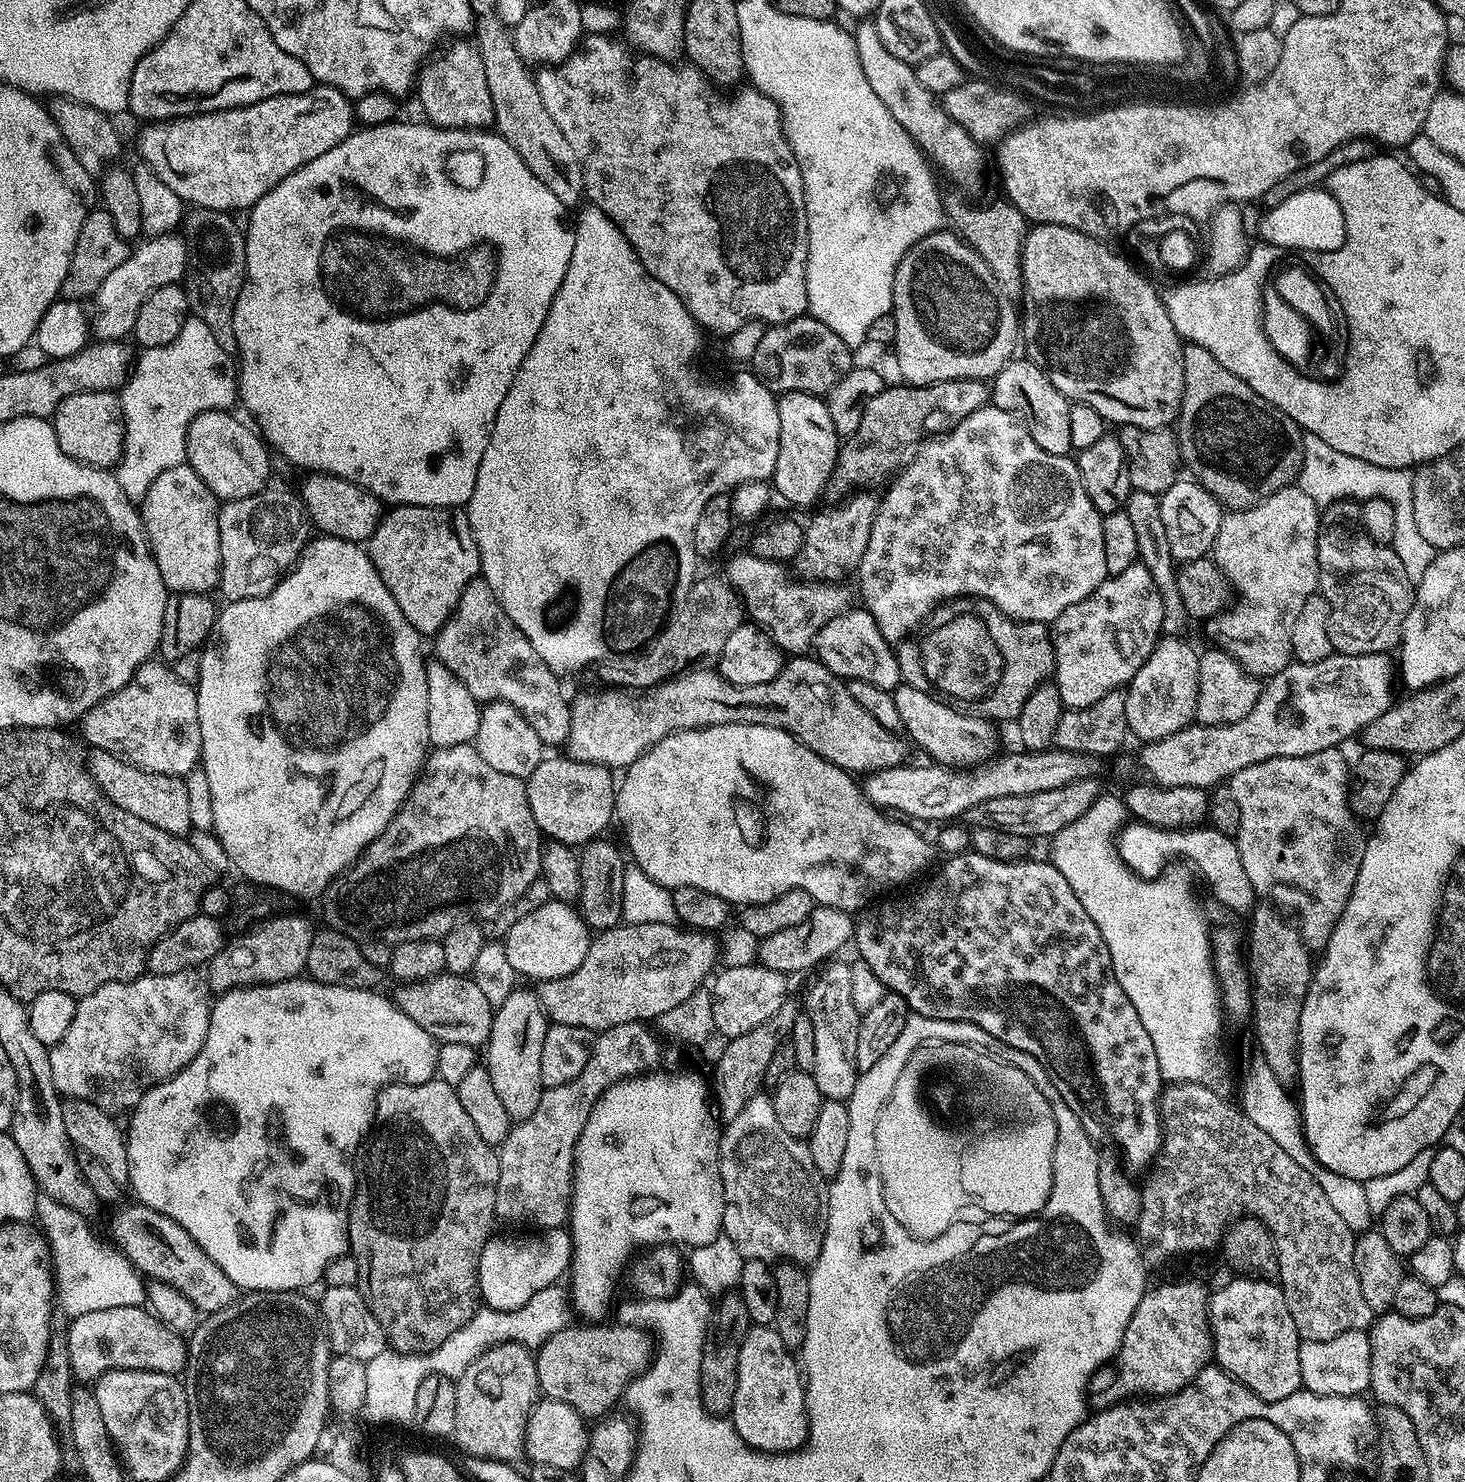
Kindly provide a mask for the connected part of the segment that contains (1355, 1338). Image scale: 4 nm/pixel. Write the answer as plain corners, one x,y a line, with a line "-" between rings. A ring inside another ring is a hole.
1347,1330
1329,1341
1301,1343
1298,1350
1298,1366
1302,1366
1302,1385
1313,1396
1360,1396
1371,1389
1370,1360
1372,1337
1365,1330

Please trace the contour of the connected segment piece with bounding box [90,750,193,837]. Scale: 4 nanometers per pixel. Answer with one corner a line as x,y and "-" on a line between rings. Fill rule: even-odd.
99,750
91,753
90,771
106,798
110,798
114,806
126,810
126,814
134,814
134,818
142,818
142,822
150,822
150,826
166,830
171,836
187,837
193,831
186,786
181,777
143,772
122,758

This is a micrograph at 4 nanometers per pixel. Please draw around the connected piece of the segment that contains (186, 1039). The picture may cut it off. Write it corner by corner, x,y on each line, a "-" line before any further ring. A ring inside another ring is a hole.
200,970
161,976
142,974
137,980
107,984
88,996
79,997
66,1034
51,1045
48,1054
57,1092
70,1100
85,1100
109,1114
127,1113
154,1085
163,1084
175,1072
182,1071
198,1050
202,1050
213,1003
214,993

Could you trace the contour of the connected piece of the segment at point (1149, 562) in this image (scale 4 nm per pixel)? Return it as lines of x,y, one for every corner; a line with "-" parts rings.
1132,490
1122,509
1123,515
1128,515
1132,523
1132,536
1136,539
1136,552
1139,563
1150,570
1154,582
1162,594
1164,602
1164,626
1163,631
1168,634
1180,634
1184,627
1190,624
1190,617
1182,594
1178,590
1178,562
1170,554
1170,542
1166,539
1166,525
1162,522
1162,510
1160,509
1160,497
1149,492
1137,492

